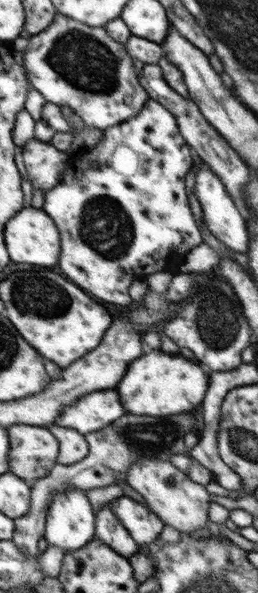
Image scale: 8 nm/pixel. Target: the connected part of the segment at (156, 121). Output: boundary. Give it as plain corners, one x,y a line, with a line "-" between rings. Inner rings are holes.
151,98
147,99
143,108
135,116
117,126
103,129
103,132
103,140
96,144
89,154
85,154
81,158
81,162
77,162
73,178
62,178
62,181
55,188
45,192
42,209
54,220
55,226
60,232
61,252
56,269
96,300
127,306
133,301
129,296
129,286
133,284
133,281
164,271
165,266
171,260
184,258
192,248
199,246
203,242
200,228
194,219
188,202
187,190
185,190
185,178
187,178
187,173
193,167
193,158
191,157
190,147
181,137
178,122
173,113
167,110
159,101

